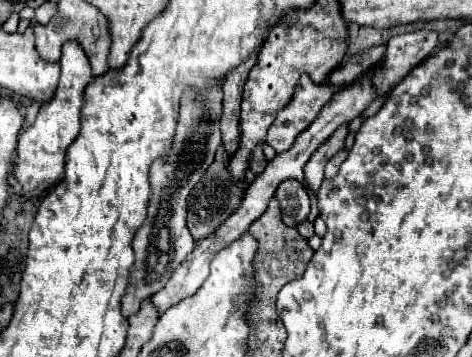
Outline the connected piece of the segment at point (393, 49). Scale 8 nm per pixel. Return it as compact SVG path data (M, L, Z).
M427 29L393 37L387 43L383 65L377 69L373 77L379 95L391 91L391 87L395 87L413 67L425 61L437 47L439 47L437 33Z

